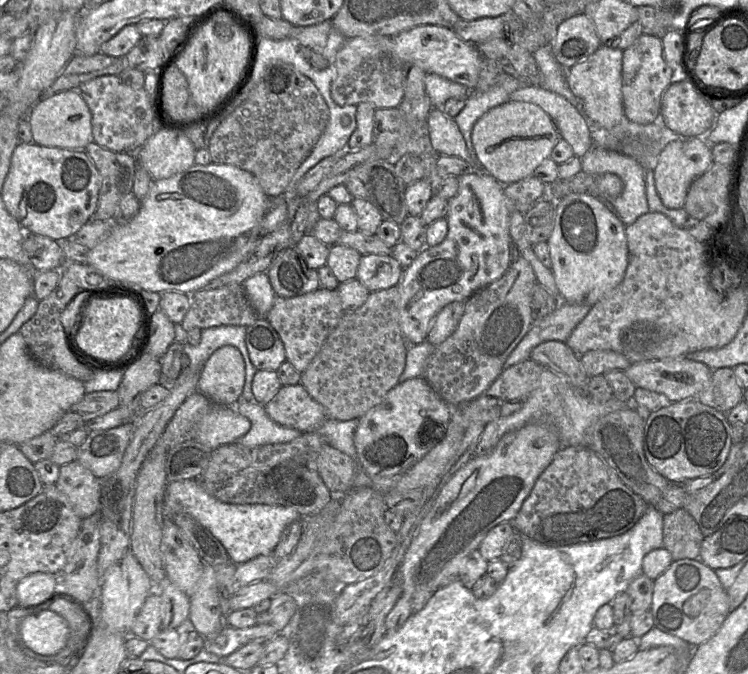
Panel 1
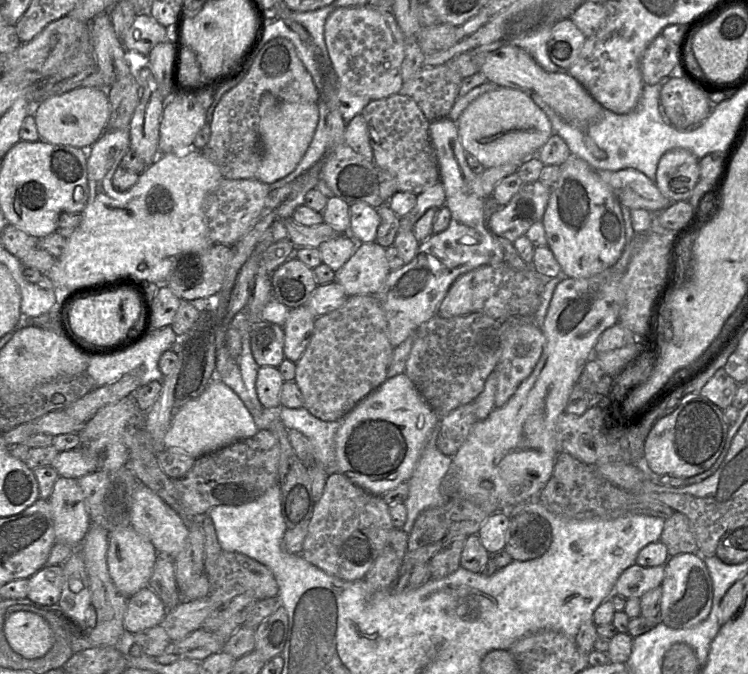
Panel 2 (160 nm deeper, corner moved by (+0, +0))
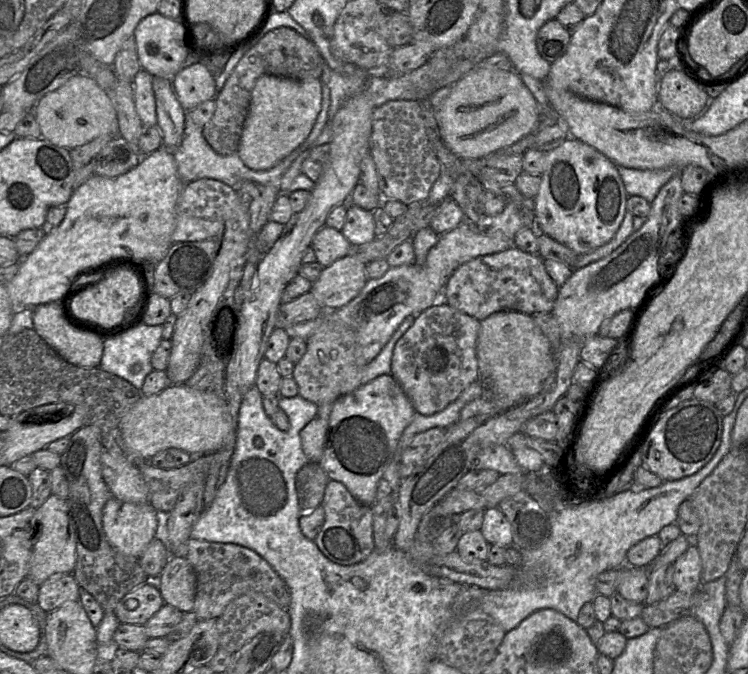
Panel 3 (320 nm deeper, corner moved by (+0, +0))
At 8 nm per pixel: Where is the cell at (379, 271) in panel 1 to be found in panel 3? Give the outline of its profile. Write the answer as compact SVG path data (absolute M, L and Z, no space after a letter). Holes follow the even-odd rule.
M347 255L324 267L310 292L323 309L337 309L354 299L367 280L366 264Z

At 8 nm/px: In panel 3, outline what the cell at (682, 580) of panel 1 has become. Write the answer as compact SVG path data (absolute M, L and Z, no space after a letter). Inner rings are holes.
M692 542L673 563L673 581L677 591L694 593L701 586L702 561L697 546Z

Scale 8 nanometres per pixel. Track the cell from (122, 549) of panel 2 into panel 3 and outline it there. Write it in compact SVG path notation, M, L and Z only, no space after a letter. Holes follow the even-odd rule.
M112 497L103 508L103 527L118 552L139 558L157 537L162 516L150 503L123 502Z

